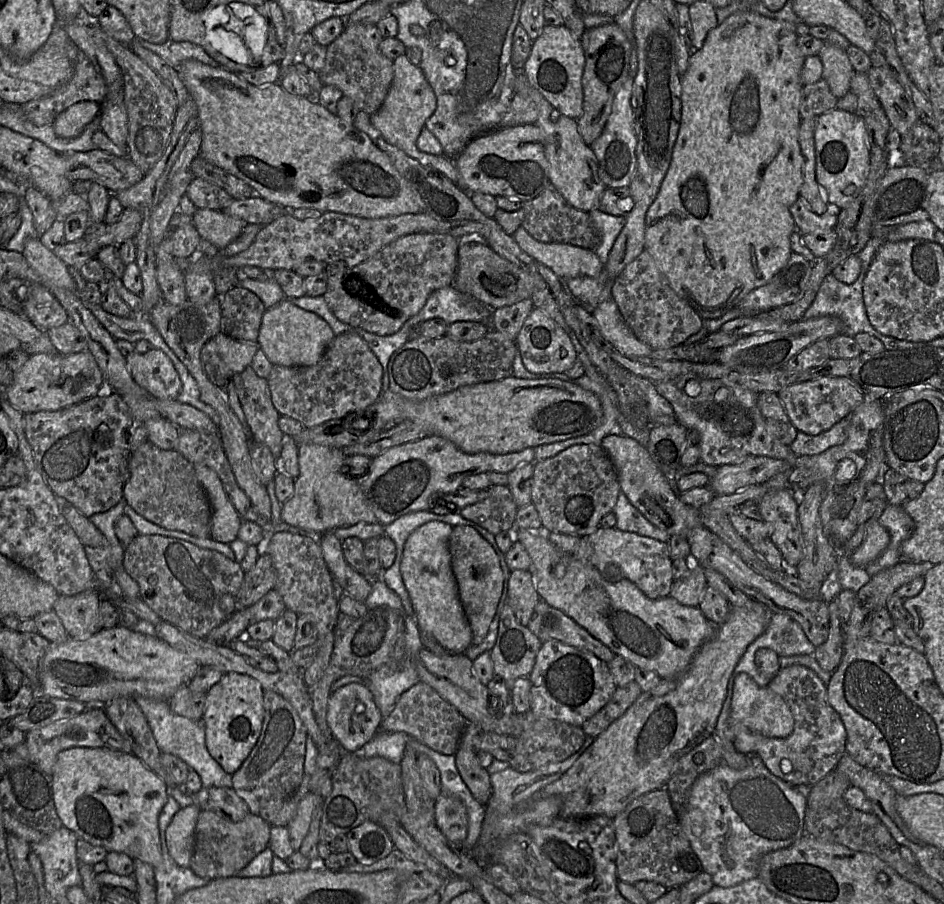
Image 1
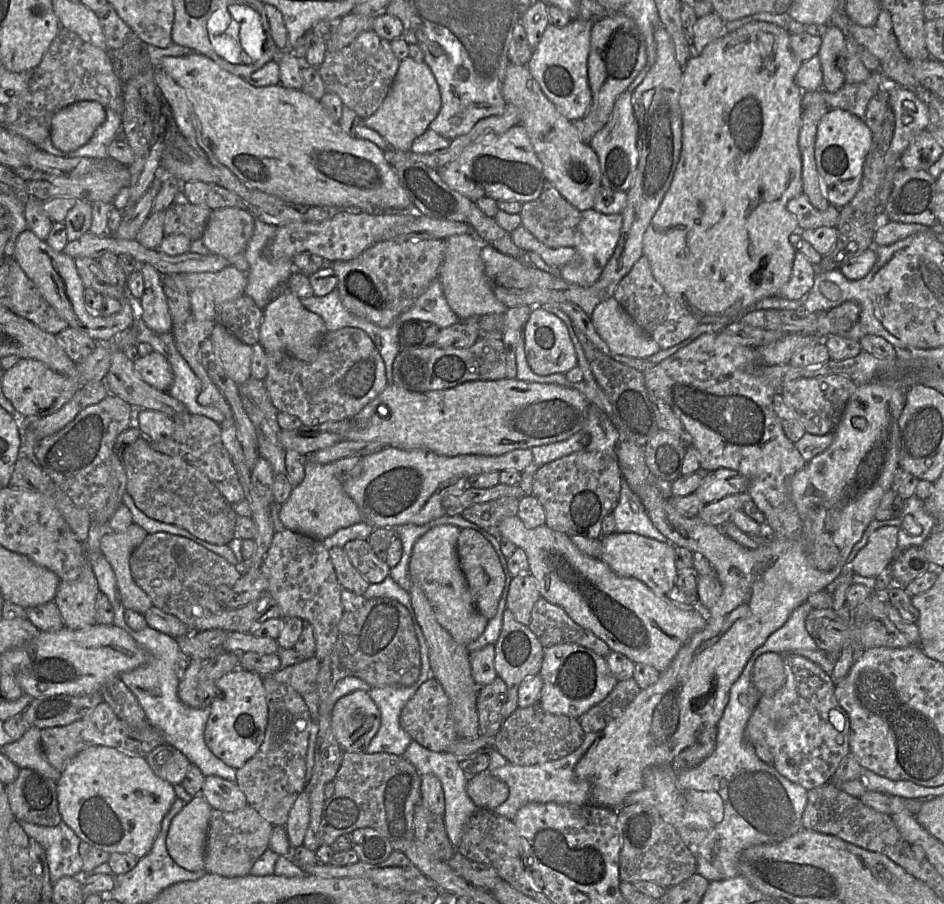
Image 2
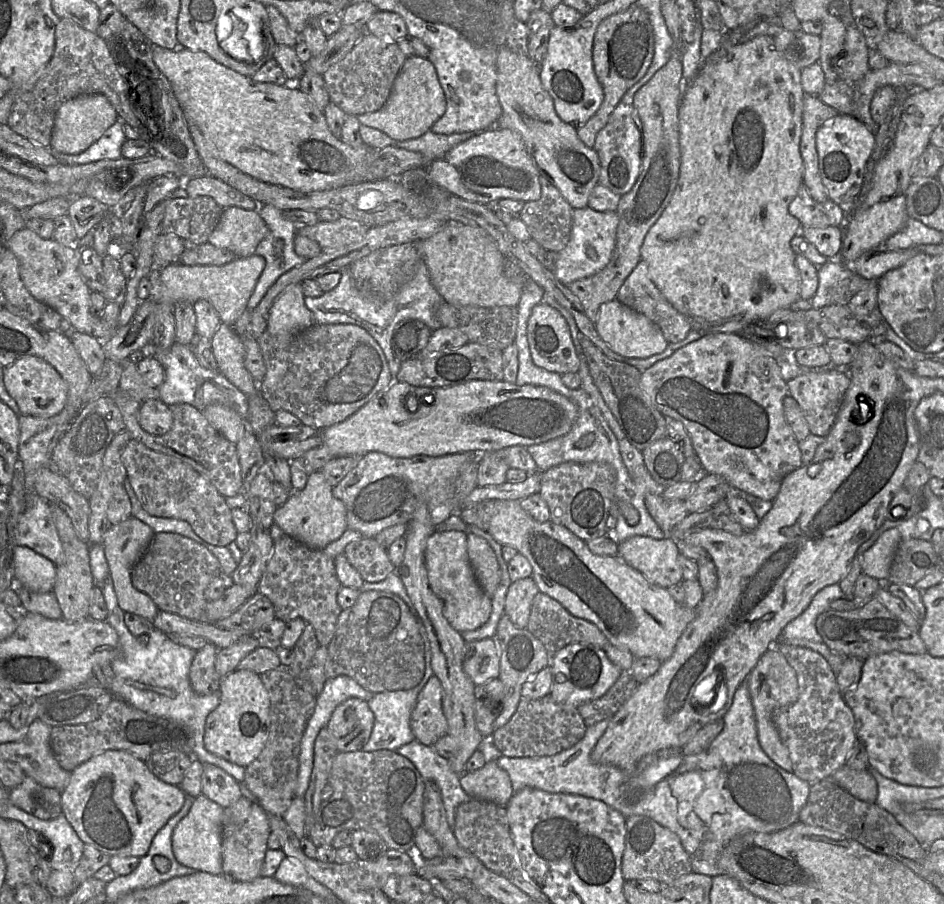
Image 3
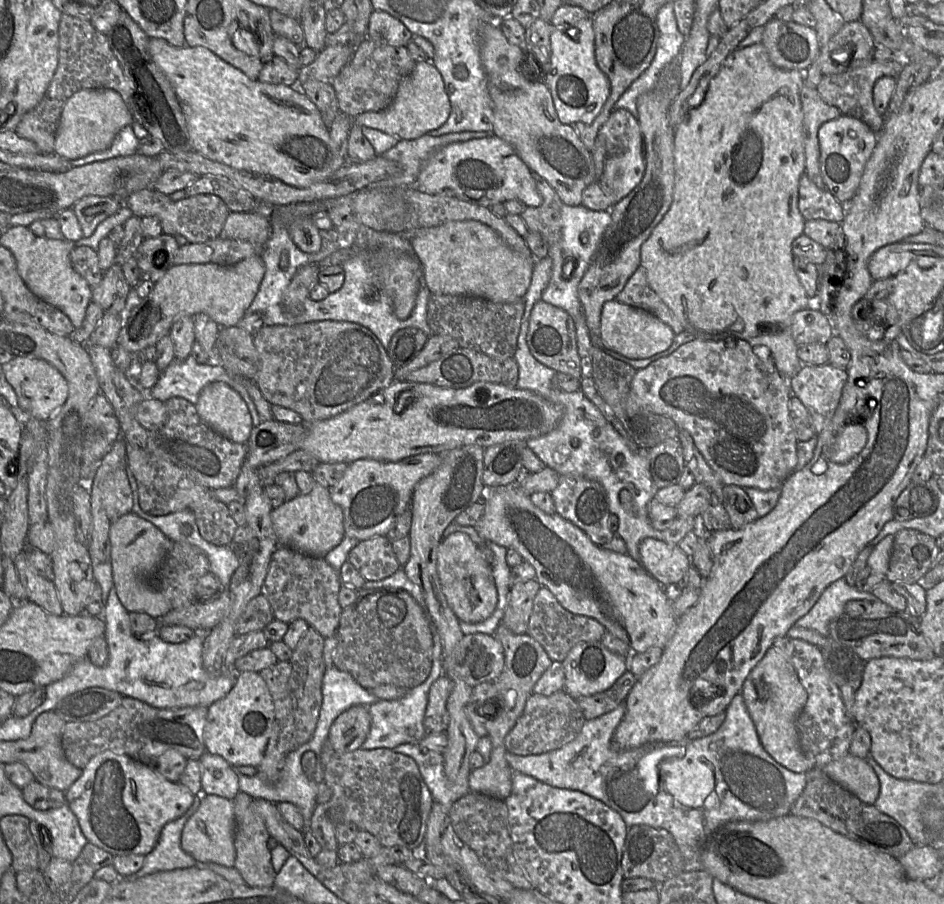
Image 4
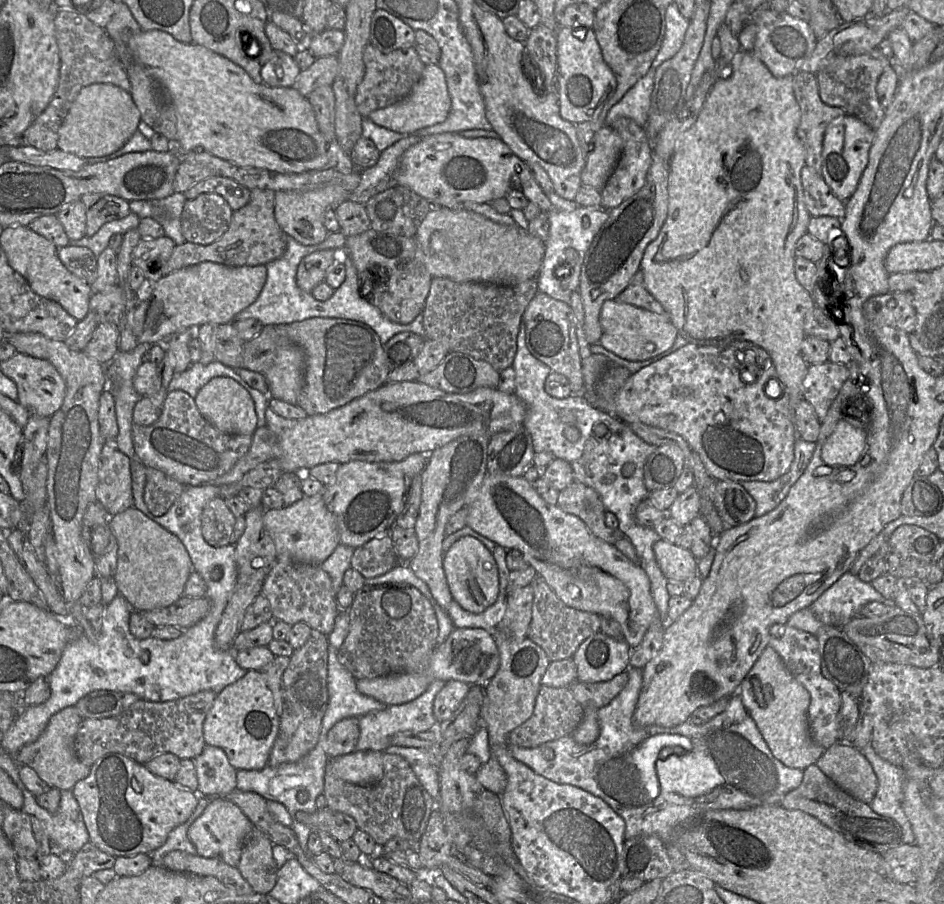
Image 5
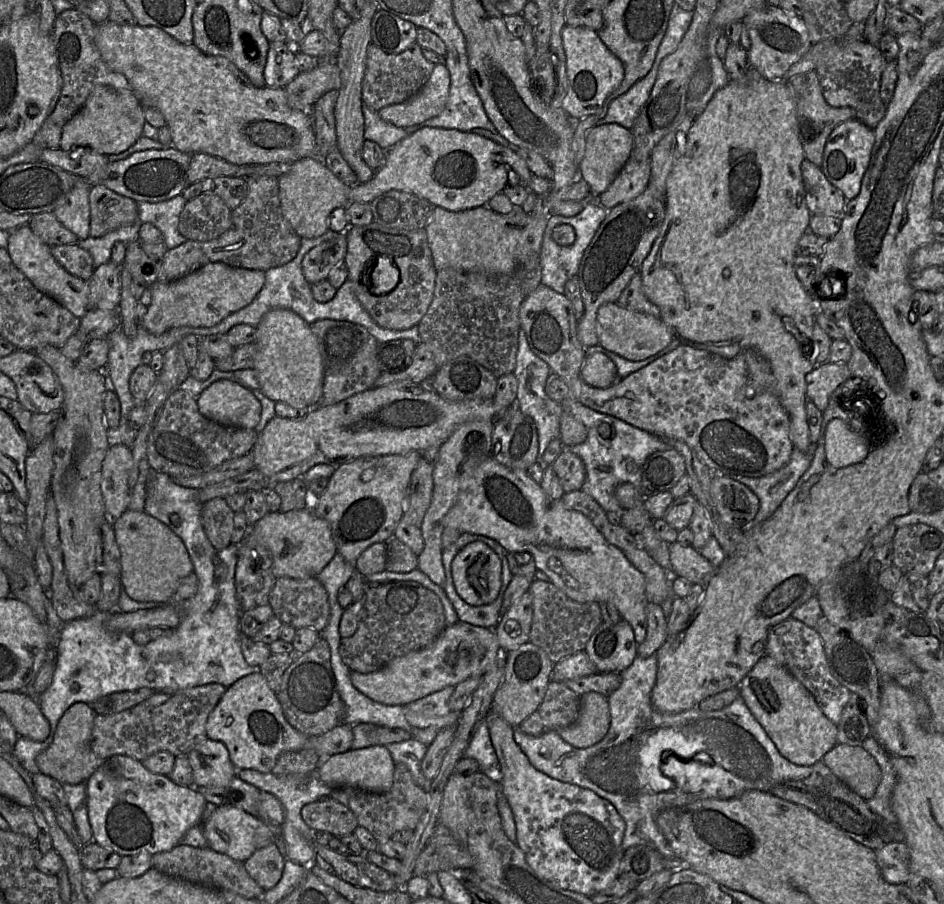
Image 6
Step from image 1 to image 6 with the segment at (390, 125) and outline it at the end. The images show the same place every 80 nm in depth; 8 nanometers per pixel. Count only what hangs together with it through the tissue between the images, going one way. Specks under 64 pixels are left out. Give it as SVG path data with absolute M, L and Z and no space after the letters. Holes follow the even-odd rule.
M436 64L418 93L405 102L378 110L379 116L397 127L420 124L439 115L445 108L450 89L450 73L445 64Z

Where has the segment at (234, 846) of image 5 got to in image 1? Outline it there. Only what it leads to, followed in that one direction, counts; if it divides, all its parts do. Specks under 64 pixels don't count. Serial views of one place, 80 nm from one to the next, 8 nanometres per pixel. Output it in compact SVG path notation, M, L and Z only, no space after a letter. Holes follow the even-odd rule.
M194 803L181 808L165 831L165 842L170 857L181 867L189 867L195 844L195 827L201 812Z

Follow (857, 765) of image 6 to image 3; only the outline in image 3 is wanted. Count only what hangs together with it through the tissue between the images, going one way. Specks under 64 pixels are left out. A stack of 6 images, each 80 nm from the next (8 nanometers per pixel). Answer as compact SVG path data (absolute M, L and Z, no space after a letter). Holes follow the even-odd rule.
M844 765L830 778L855 798L875 803L878 794L877 782L868 770L854 770Z

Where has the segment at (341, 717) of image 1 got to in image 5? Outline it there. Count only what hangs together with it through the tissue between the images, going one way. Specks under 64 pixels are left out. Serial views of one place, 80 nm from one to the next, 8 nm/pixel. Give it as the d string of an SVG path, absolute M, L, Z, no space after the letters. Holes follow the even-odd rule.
M347 717L336 722L328 731L325 752L329 758L355 751L360 736L359 718Z

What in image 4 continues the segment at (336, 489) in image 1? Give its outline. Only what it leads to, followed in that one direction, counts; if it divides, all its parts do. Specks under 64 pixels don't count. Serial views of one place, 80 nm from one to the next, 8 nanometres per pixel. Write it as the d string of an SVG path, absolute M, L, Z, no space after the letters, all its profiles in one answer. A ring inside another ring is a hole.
M315 482L310 493L299 494L273 509L270 517L278 544L309 556L324 558L345 537L342 509L332 501L329 488L318 482Z

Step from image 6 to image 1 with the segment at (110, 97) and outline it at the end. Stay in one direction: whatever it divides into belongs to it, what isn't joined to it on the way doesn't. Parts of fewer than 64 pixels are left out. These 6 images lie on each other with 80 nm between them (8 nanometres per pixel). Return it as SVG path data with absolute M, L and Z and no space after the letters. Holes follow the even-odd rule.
M95 101L78 102L61 112L53 122L55 134L61 138L75 138L100 113L100 104Z

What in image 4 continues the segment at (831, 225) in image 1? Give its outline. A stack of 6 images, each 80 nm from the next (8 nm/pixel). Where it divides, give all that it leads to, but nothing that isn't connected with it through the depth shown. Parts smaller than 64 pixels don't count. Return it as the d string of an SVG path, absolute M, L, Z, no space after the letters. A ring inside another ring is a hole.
M804 173L799 181L798 208L804 219L824 219L841 223L846 214L846 205L840 203L827 188L818 187Z

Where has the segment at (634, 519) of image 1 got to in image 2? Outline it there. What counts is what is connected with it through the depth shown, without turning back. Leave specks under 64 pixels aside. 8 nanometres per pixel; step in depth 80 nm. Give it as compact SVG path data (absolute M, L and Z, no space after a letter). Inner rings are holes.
M622 472L619 501L611 514L615 518L616 533L632 532L660 542L669 542L667 537L654 526L639 496L632 492Z

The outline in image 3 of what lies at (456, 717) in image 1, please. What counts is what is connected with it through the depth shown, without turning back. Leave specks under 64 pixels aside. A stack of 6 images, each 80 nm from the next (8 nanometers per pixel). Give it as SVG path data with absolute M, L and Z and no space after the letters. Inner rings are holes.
M431 676L419 692L410 726L415 739L430 747L448 734L448 723L443 713L443 688L436 676Z

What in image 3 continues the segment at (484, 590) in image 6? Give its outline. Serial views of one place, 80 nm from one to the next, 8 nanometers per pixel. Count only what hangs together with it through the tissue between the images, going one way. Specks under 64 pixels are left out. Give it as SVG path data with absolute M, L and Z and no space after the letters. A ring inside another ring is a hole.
M435 531L427 540L425 566L432 591L443 603L443 615L458 632L482 627L492 611L492 598L481 589L469 562L467 534L462 531Z

